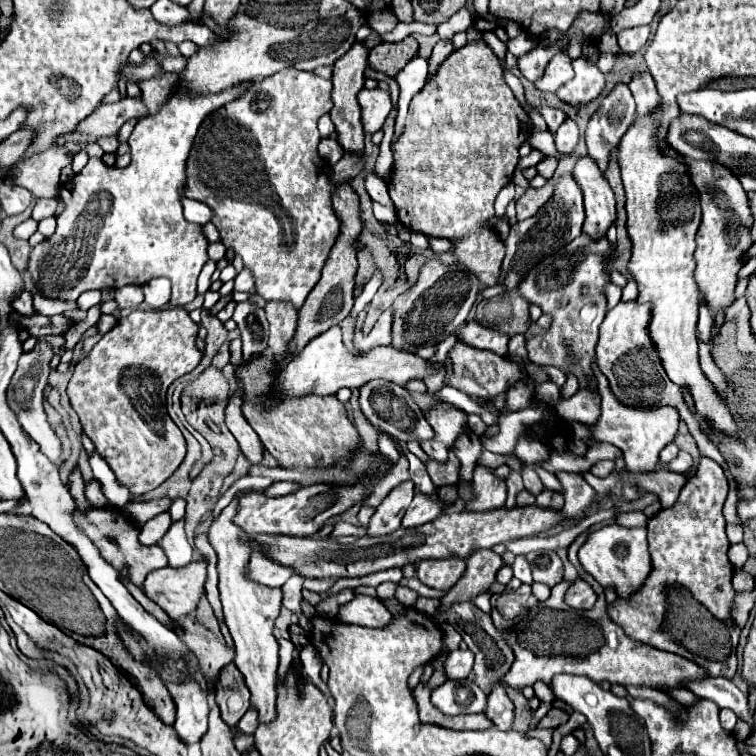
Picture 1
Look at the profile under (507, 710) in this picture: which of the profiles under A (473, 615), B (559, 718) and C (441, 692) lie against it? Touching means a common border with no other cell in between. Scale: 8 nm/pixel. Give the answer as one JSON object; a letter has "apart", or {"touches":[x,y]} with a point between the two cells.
{"A":{"touches":[493,688]},"B":"apart","C":{"touches":[486,703]}}

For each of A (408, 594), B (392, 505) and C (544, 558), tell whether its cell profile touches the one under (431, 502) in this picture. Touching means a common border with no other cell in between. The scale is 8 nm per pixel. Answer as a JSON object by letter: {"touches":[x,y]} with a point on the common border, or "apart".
{"A":"apart","B":{"touches":[406,510]},"C":"apart"}

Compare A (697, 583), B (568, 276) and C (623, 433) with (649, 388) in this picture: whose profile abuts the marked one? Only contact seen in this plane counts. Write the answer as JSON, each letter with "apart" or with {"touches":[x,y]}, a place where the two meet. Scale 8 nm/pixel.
{"A":{"touches":[728,484]},"B":{"touches":[597,335]},"C":{"touches":[629,404]}}

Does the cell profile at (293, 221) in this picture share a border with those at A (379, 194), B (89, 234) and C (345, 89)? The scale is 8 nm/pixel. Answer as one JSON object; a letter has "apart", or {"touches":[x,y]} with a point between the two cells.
{"A":"apart","B":{"touches":[232,100]},"C":{"touches":[330,97]}}

